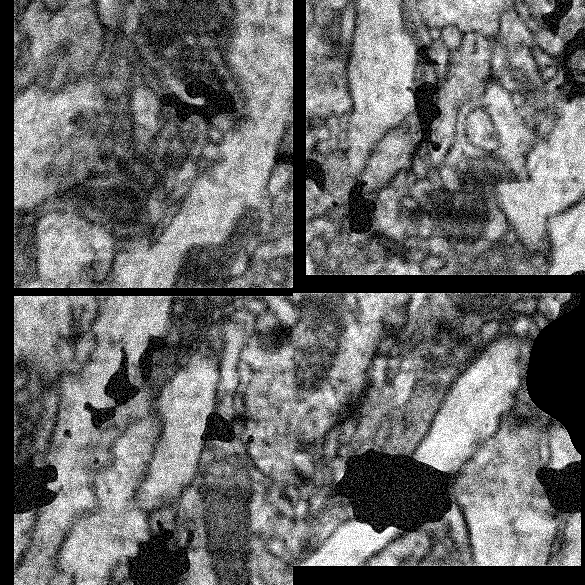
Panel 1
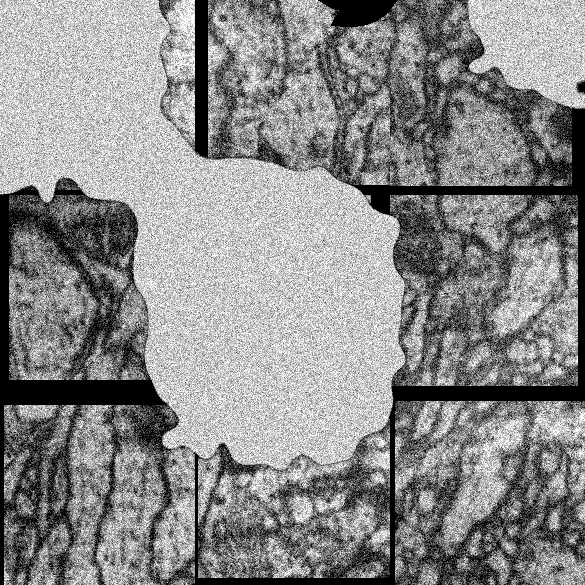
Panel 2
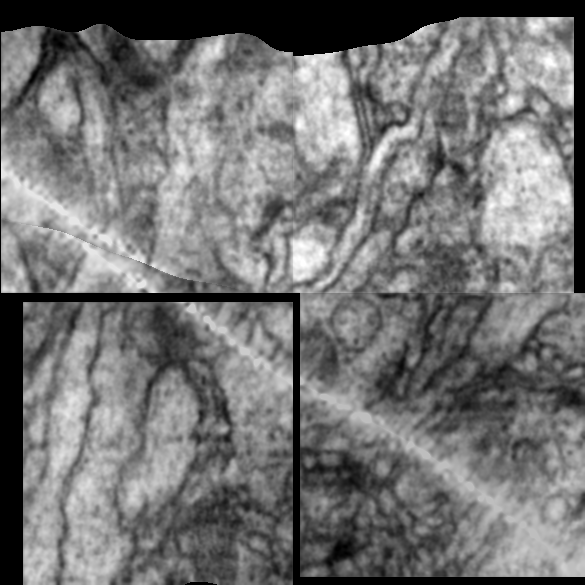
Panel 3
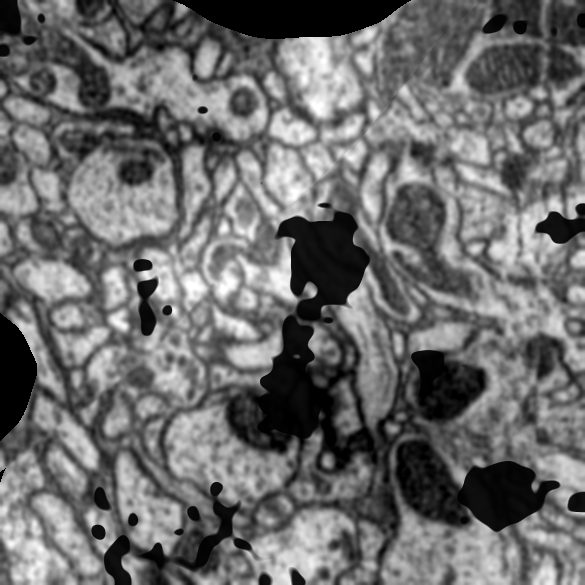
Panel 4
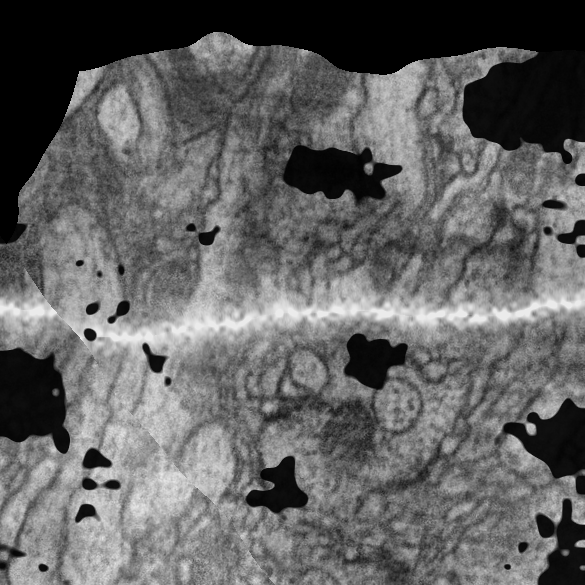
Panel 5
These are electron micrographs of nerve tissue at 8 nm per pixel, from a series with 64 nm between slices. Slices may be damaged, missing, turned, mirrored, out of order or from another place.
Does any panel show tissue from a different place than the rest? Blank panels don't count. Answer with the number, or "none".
4

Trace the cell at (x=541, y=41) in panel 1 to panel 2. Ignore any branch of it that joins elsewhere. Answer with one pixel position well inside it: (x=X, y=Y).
(x=445, y=72)

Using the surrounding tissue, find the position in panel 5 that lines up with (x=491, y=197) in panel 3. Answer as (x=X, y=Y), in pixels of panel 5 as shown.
(x=549, y=261)

